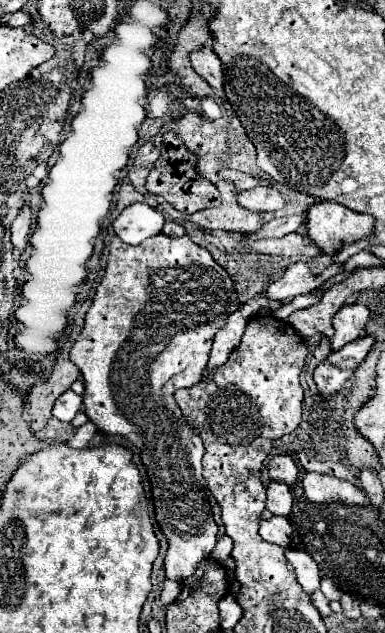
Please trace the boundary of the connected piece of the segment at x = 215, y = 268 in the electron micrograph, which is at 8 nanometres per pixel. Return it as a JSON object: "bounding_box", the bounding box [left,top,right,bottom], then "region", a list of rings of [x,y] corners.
{"bounding_box":[71,234,239,580],"region":[[[157,234],[157,236],[151,236],[147,238],[143,244],[139,246],[129,246],[125,242],[121,242],[117,236],[111,238],[111,246],[109,246],[109,262],[107,262],[107,268],[105,268],[105,276],[97,288],[97,294],[93,298],[93,304],[91,308],[87,310],[85,314],[85,324],[83,324],[83,330],[79,334],[79,338],[75,340],[73,348],[71,348],[71,360],[79,366],[83,378],[85,378],[85,394],[83,394],[83,410],[85,414],[89,416],[89,420],[105,434],[121,434],[125,436],[127,440],[131,440],[139,450],[141,450],[141,458],[143,458],[143,464],[147,466],[147,476],[151,480],[151,492],[153,492],[153,504],[155,504],[155,514],[157,514],[157,522],[161,524],[161,530],[163,534],[169,538],[169,550],[167,550],[167,556],[165,556],[165,562],[163,562],[163,568],[165,568],[165,576],[169,580],[183,580],[183,578],[189,578],[195,574],[197,566],[201,560],[205,560],[215,542],[217,542],[217,524],[213,522],[213,514],[211,514],[211,506],[209,506],[209,498],[207,498],[207,486],[205,486],[205,480],[203,480],[203,474],[201,474],[201,458],[203,458],[203,442],[199,438],[199,434],[183,420],[181,416],[181,410],[179,406],[175,404],[173,400],[173,392],[177,388],[185,388],[185,386],[195,386],[203,376],[203,370],[205,370],[205,364],[209,360],[209,352],[211,352],[211,346],[213,346],[213,338],[215,334],[227,324],[227,316],[229,312],[235,312],[239,308],[239,300],[237,300],[237,292],[235,292],[235,282],[231,280],[231,276],[227,274],[227,270],[223,266],[219,266],[213,256],[197,246],[191,236],[181,236],[181,238],[171,238],[171,236],[165,236],[165,234]]]}

